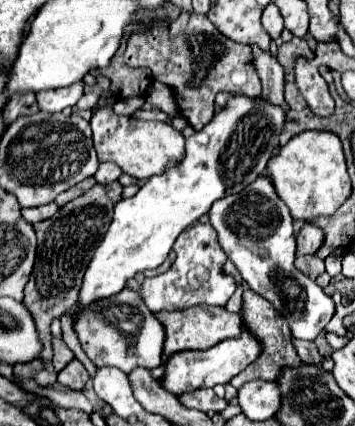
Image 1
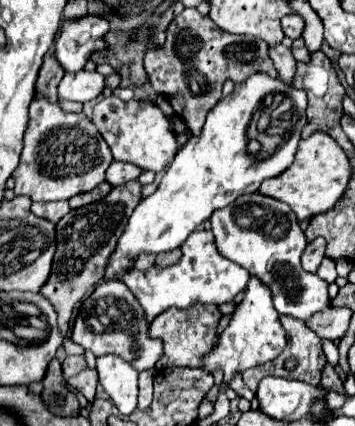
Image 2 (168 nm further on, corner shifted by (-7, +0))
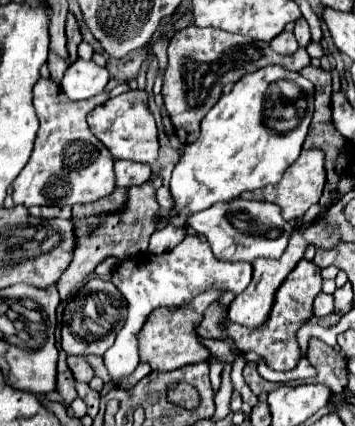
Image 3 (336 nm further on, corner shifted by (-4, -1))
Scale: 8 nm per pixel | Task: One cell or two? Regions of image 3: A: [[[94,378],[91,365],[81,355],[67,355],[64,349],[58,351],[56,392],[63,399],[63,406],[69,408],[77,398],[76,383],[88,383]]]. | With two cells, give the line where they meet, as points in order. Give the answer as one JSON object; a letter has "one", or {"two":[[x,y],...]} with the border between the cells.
{"A":{"two":[[67,355],[65,363],[76,382]]}}

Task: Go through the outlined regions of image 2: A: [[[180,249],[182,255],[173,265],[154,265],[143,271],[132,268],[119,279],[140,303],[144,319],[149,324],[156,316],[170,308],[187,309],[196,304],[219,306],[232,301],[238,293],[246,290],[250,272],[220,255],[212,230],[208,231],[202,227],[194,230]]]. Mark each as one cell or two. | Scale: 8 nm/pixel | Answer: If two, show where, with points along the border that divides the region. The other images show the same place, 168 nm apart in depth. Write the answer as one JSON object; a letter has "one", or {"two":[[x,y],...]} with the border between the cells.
{"A":"one"}

